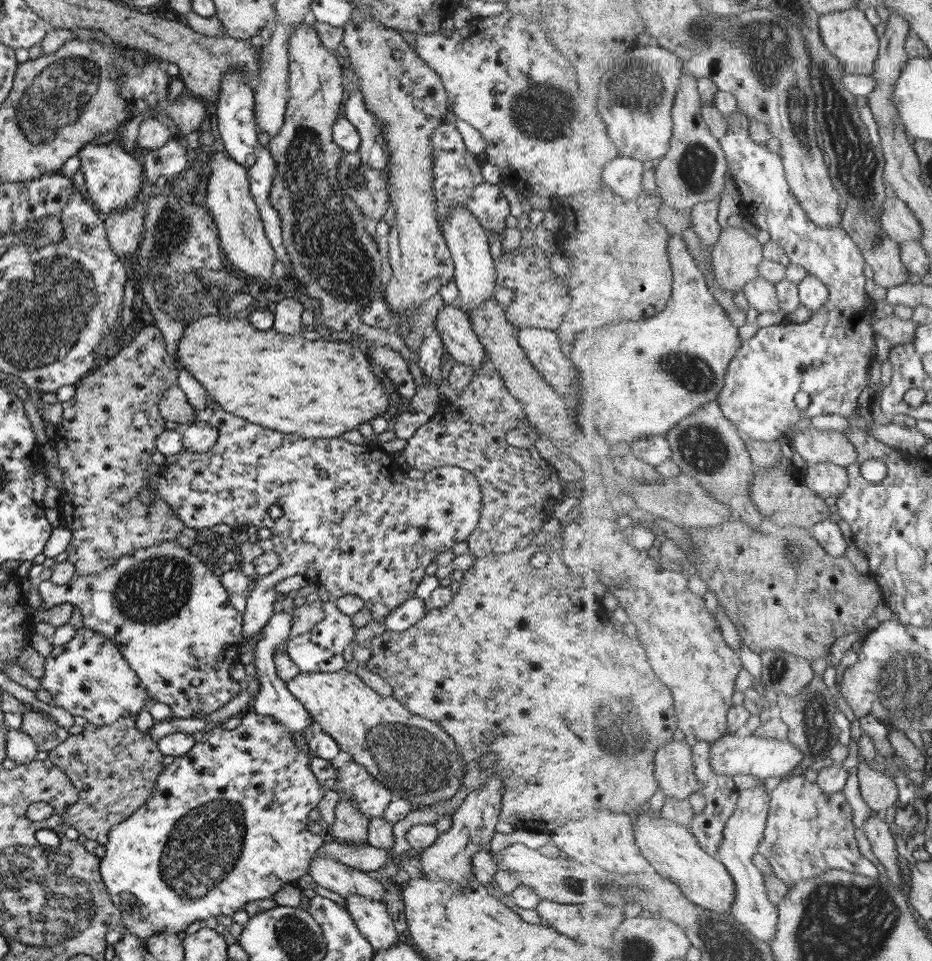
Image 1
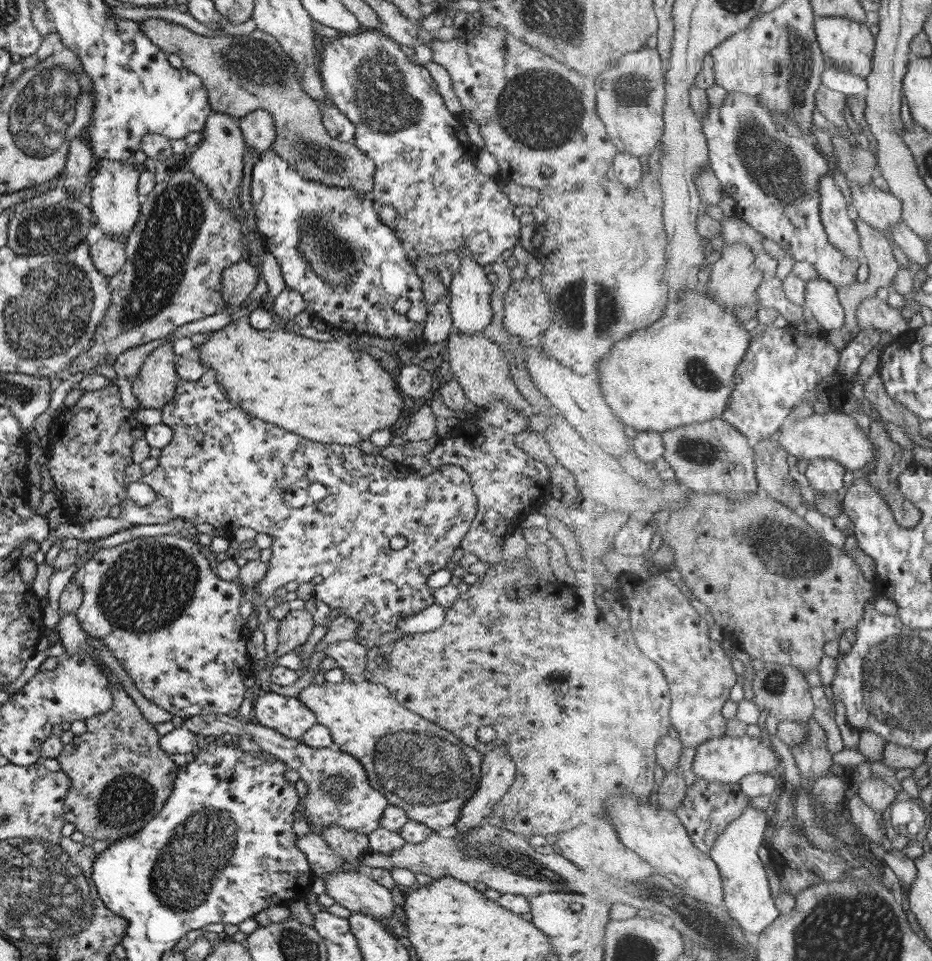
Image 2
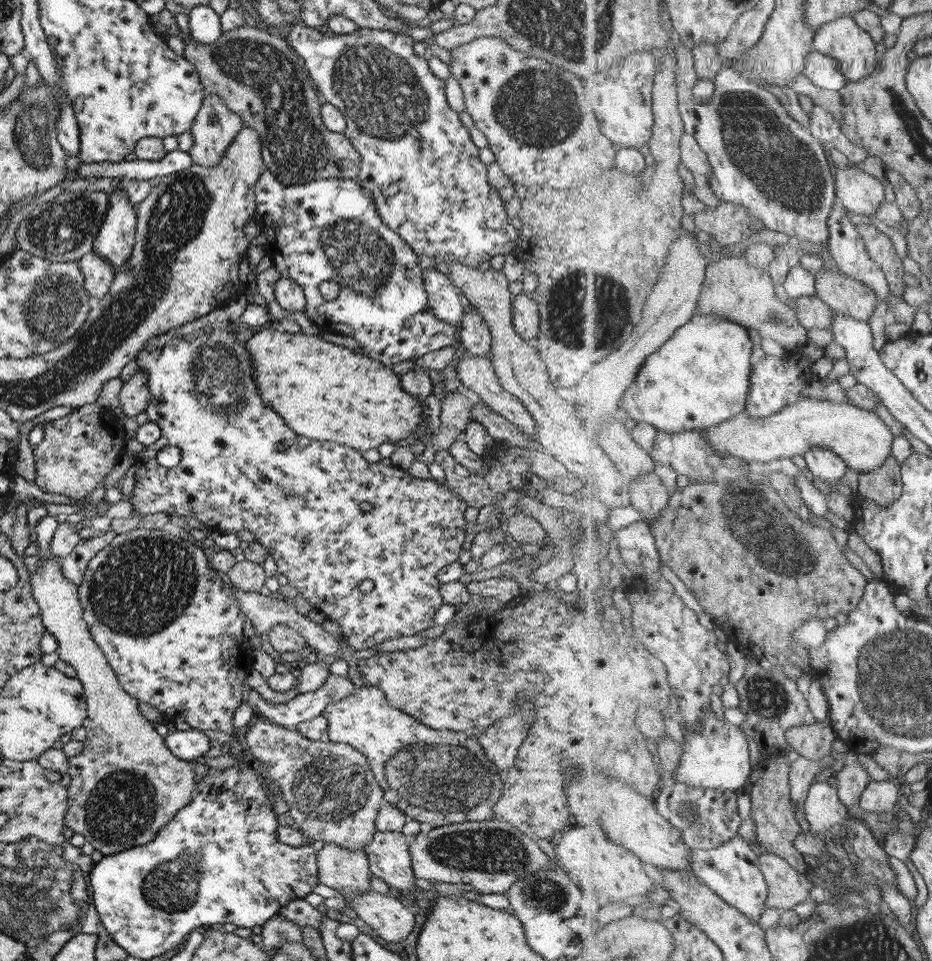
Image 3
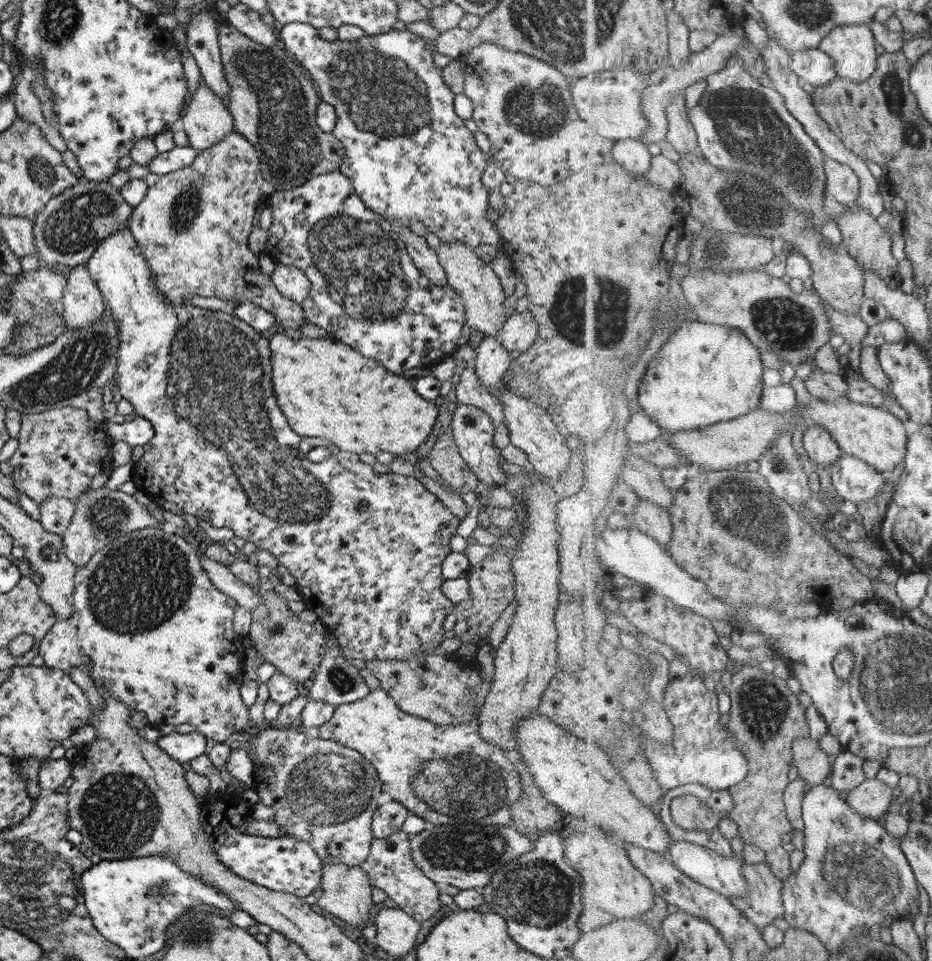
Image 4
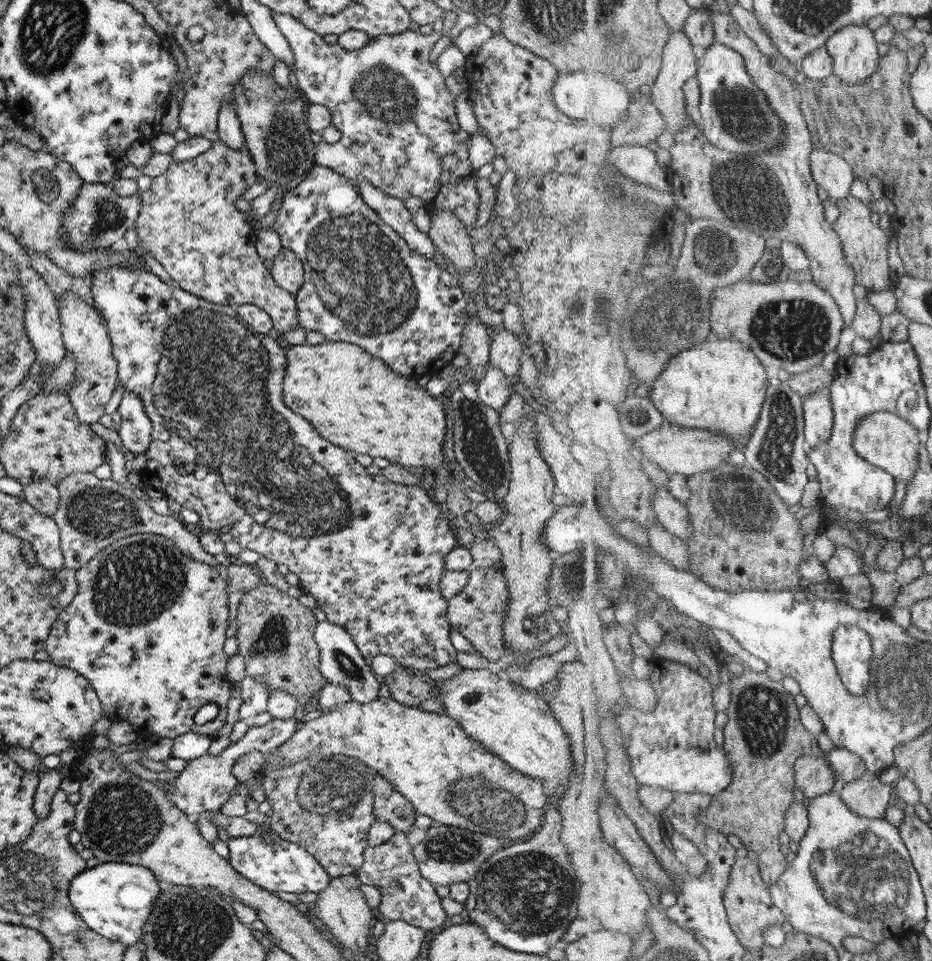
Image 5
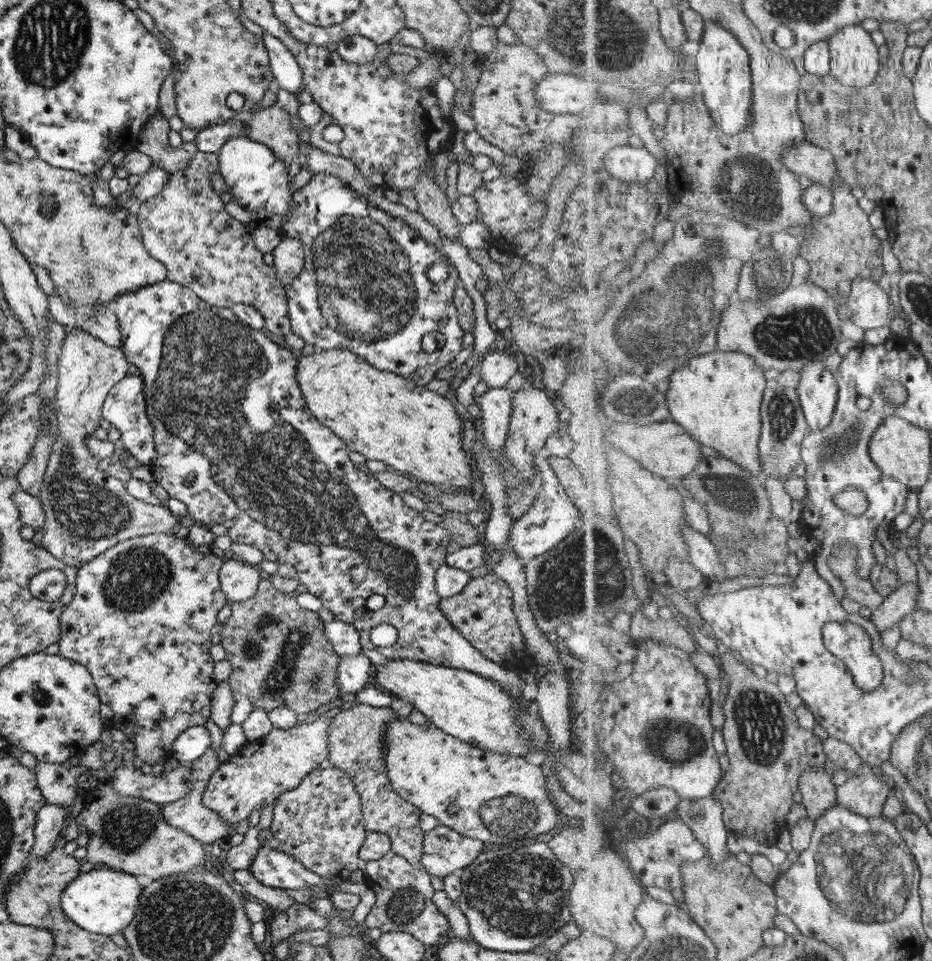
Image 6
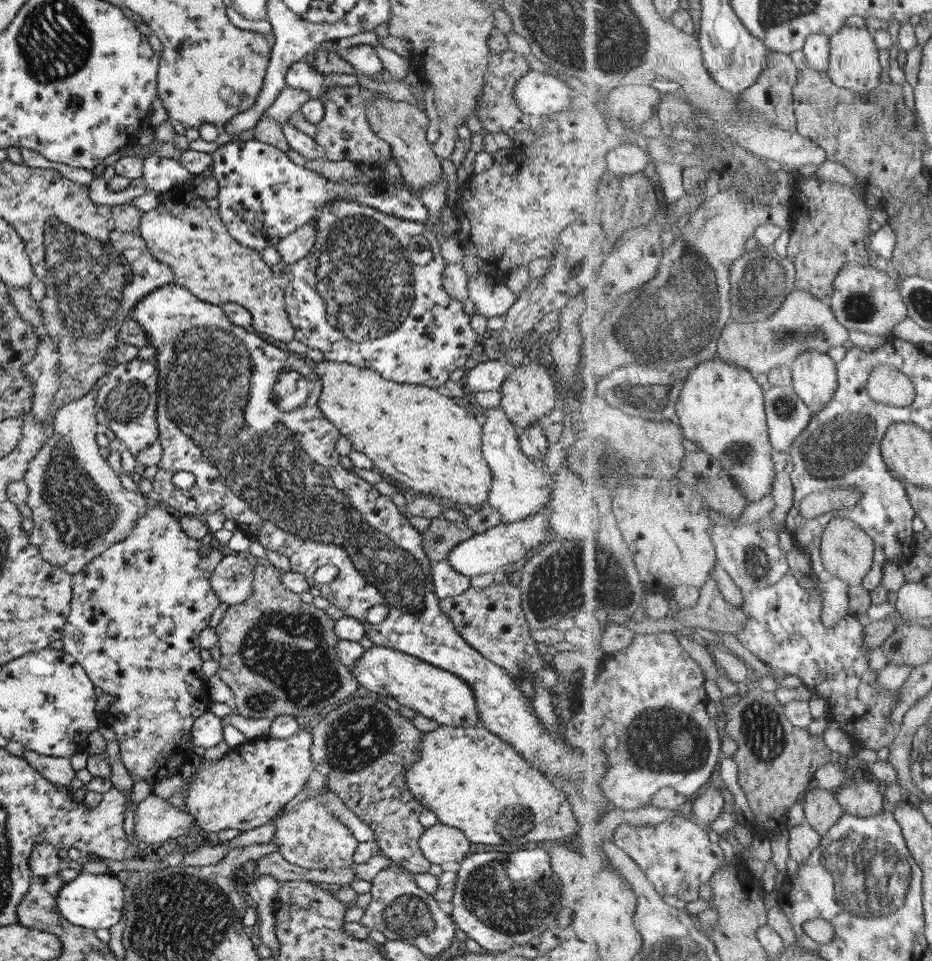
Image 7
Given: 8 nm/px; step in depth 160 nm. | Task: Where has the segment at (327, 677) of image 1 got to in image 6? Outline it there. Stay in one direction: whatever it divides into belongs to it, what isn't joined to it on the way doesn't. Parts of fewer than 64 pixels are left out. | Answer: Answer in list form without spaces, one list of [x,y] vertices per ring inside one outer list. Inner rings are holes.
[[[320,713],[319,718],[311,723],[296,725],[289,730],[272,729],[261,739],[244,742],[229,758],[220,763],[208,778],[207,786],[201,795],[201,804],[217,813],[226,823],[234,825],[247,819],[253,810],[261,810],[262,804],[273,804],[275,797],[283,791],[292,789],[310,770],[325,764],[328,758],[327,728],[332,723],[332,714]],[[403,717],[389,721],[383,732],[382,759],[391,788],[402,799],[416,806],[422,813],[434,816],[439,825],[463,836],[499,844],[507,840],[533,838],[549,830],[556,832],[566,821],[558,814],[546,792],[541,766],[529,764],[521,756],[497,754],[459,741],[429,722],[417,726]]]

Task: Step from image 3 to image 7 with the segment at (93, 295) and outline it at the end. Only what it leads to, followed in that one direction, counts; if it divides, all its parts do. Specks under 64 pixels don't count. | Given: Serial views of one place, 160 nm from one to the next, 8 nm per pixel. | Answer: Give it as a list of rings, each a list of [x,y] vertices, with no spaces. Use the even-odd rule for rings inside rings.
[[[121,343],[110,352],[103,376],[83,398],[63,403],[53,415],[51,436],[27,463],[22,481],[28,488],[26,505],[33,522],[27,531],[29,544],[37,547],[42,559],[74,575],[95,556],[131,534],[136,520],[150,508],[141,492],[131,492],[121,486],[119,472],[107,466],[99,455],[96,433],[100,431],[95,418],[95,395],[104,377],[118,364],[137,356],[139,347]]]

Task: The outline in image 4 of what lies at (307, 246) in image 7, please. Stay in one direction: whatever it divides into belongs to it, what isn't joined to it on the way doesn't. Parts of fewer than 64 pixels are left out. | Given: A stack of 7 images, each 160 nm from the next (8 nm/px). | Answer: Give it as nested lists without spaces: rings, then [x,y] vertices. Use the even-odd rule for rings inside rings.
[[[276,265],[269,279],[283,298],[297,304],[309,294],[310,280],[294,266]]]

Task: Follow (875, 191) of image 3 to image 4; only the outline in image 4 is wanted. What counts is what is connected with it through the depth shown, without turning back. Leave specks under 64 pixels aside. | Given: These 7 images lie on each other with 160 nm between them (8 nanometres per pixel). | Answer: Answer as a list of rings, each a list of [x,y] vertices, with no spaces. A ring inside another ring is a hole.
[[[828,159],[826,175],[830,197],[834,197],[843,206],[859,202],[861,183],[851,165]]]

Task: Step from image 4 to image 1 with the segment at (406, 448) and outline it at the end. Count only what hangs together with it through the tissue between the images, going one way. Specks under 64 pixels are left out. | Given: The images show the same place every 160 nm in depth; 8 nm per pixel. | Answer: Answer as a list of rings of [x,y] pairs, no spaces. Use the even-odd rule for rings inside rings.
[[[220,311],[184,323],[175,354],[181,368],[205,388],[211,401],[251,424],[274,432],[293,433],[310,439],[335,438],[342,432],[357,429],[361,422],[368,423],[373,416],[382,415],[389,406],[389,395],[373,375],[374,368],[360,342],[356,341],[305,340],[299,335],[281,334],[272,328],[259,331],[249,321],[228,317]]]

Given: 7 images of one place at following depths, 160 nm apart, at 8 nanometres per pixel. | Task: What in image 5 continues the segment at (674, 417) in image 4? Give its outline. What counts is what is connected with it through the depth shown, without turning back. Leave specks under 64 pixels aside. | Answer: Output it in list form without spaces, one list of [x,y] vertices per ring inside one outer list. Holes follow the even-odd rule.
[[[712,333],[701,344],[695,344],[689,350],[677,353],[677,356],[669,361],[665,372],[651,384],[650,398],[668,423],[682,427],[710,429],[713,432],[723,433],[735,439],[741,446],[745,446],[760,419],[768,388],[769,376],[765,365],[749,344],[731,337],[722,339]]]

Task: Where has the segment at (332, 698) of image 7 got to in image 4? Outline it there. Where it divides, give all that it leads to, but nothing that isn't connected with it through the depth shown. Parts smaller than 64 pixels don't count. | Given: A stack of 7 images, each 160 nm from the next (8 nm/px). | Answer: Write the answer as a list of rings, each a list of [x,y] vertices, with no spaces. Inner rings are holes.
[[[274,590],[259,593],[261,605],[251,611],[251,625],[247,633],[247,638],[254,643],[254,649],[261,657],[263,663],[271,664],[276,672],[292,678],[297,686],[311,676],[311,672],[317,669],[323,652],[325,640],[313,629],[313,626],[297,621],[297,614],[291,613],[286,600],[279,596]]]

